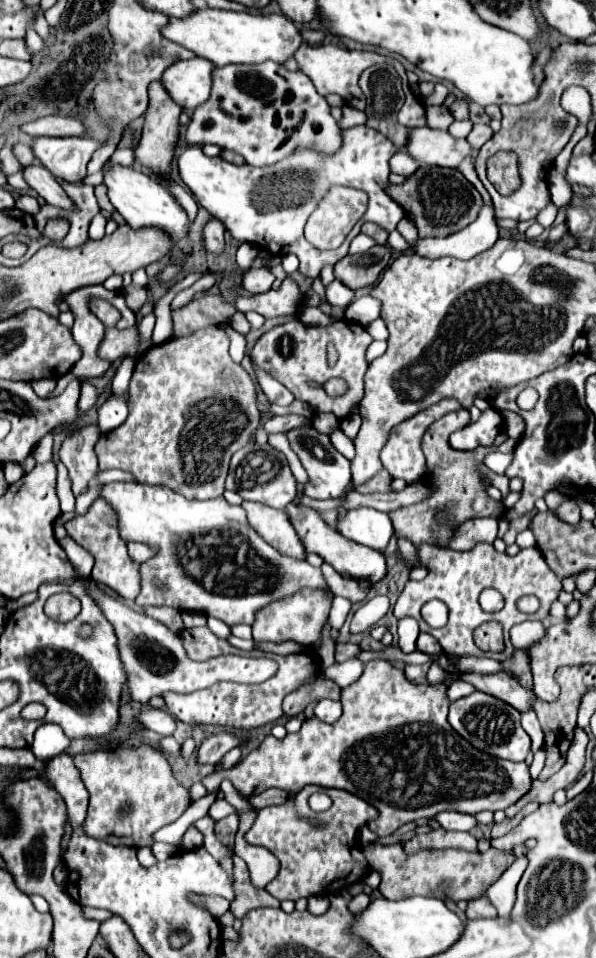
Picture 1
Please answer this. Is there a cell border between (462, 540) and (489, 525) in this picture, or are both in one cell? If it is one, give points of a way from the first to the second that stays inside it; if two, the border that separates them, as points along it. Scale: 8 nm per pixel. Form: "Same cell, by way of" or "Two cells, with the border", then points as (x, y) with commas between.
Same cell, by way of (475, 532)

